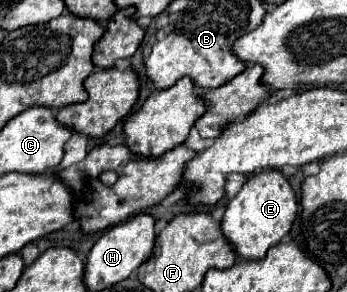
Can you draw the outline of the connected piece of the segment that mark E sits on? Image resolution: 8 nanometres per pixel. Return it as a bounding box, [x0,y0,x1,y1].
[220,170,298,260]

